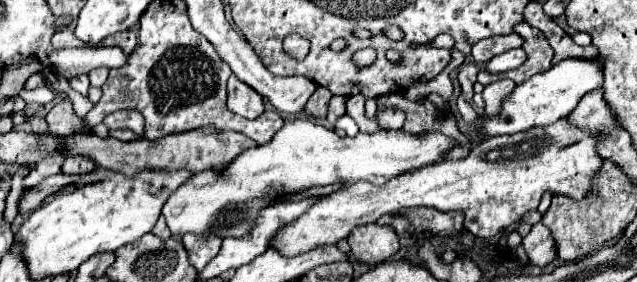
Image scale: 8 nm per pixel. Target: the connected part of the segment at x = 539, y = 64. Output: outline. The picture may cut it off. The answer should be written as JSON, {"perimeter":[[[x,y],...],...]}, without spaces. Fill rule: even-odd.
{"perimeter":[[[520,22],[520,24],[516,26],[516,34],[520,34],[520,36],[524,38],[522,48],[524,48],[524,52],[526,52],[526,56],[528,56],[526,62],[524,62],[520,68],[510,70],[510,72],[504,72],[504,74],[488,74],[486,70],[480,70],[478,82],[488,84],[488,82],[500,78],[510,78],[510,80],[514,80],[516,84],[522,84],[522,82],[526,82],[528,78],[532,78],[534,74],[546,72],[546,70],[552,66],[552,58],[554,58],[552,52],[554,52],[554,50],[550,48],[550,44],[546,42],[546,38],[544,38],[544,34],[542,34],[540,30],[532,28],[532,26],[526,24],[526,22]]]}

